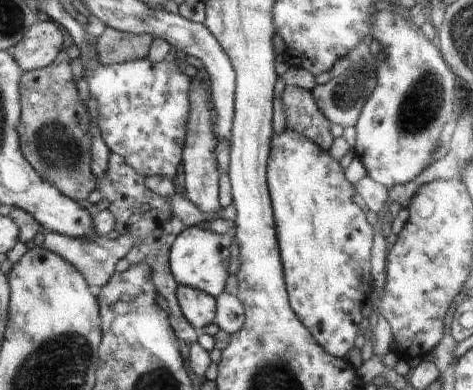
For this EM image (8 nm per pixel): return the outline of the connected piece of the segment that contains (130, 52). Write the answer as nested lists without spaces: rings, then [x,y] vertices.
[[[108,26],[106,33],[98,38],[100,59],[104,65],[122,65],[122,63],[128,63],[128,61],[148,59],[156,38],[154,35],[138,35],[137,33],[123,32]]]

